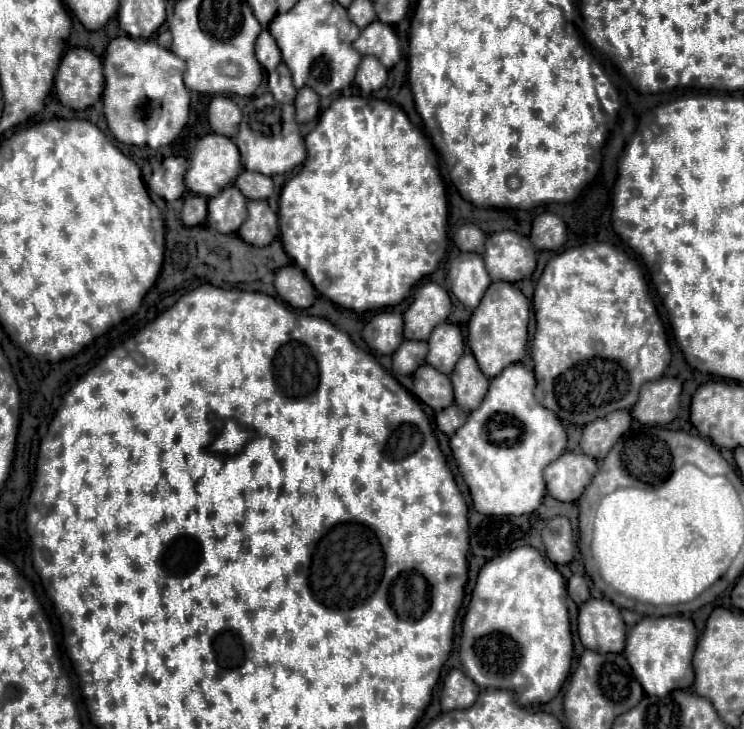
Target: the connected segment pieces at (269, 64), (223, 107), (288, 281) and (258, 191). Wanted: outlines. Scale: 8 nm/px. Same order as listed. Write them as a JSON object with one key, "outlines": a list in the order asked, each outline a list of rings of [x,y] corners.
{"outlines":[[[[269,29],[261,31],[257,45],[255,45],[255,55],[267,73],[273,73],[275,67],[281,63],[281,51],[279,51],[273,35],[269,33]]],[[[217,95],[209,103],[209,125],[215,133],[235,137],[235,131],[241,123],[241,109],[223,95]]],[[[285,265],[275,273],[275,289],[279,297],[295,309],[307,309],[317,299],[313,283],[297,265]]],[[[243,171],[235,185],[243,191],[247,199],[269,199],[273,193],[273,181],[267,175],[255,175],[253,171]]]]}

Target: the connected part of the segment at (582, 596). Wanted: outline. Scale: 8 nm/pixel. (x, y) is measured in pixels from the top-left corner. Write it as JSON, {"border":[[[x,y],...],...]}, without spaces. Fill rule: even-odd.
{"border":[[[571,575],[571,579],[567,581],[567,589],[569,589],[569,595],[571,599],[581,605],[589,599],[589,583],[583,575]]]}

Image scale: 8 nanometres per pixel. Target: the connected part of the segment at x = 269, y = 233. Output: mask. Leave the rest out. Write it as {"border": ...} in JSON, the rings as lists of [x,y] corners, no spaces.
{"border":[[[249,201],[247,219],[239,229],[239,237],[255,247],[265,247],[279,233],[279,225],[275,227],[275,223],[277,223],[277,215],[271,211],[267,201]]]}

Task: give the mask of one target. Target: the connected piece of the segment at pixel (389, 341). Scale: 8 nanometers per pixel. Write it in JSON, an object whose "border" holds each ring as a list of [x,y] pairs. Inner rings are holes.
{"border":[[[395,311],[377,313],[365,325],[363,339],[373,351],[381,355],[393,355],[403,341],[403,317]]]}

